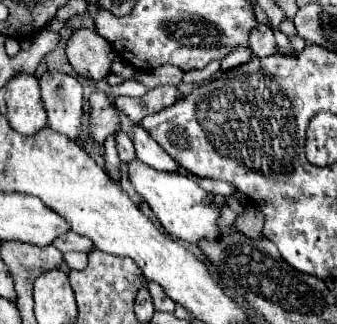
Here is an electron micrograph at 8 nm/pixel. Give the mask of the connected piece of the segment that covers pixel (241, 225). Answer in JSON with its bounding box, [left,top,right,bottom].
[233,207,263,237]

